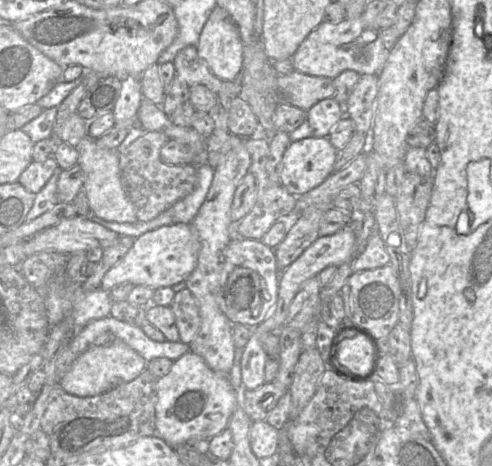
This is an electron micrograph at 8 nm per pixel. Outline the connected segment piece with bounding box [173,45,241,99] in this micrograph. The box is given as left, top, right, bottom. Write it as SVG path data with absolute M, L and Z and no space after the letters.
M189 45L180 50L174 60L176 75L189 87L201 84L212 91L215 96L232 99L239 95L241 85L237 80L224 81L216 77L206 63L199 57L196 46Z

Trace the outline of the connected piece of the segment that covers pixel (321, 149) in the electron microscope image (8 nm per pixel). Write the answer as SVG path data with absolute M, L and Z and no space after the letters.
M328 137L291 142L282 157L281 185L296 197L311 191L334 172L336 152Z

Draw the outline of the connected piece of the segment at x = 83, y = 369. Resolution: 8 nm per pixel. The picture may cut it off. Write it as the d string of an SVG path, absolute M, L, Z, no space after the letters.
M116 338L109 345L91 346L78 355L71 369L59 380L59 385L71 395L96 396L134 380L146 369L146 365L147 361L140 354L123 340Z

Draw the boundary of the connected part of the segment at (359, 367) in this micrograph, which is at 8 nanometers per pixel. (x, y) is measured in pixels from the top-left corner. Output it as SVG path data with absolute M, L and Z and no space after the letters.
M361 334L342 338L335 350L336 361L358 374L364 374L369 371L371 357L371 343Z

